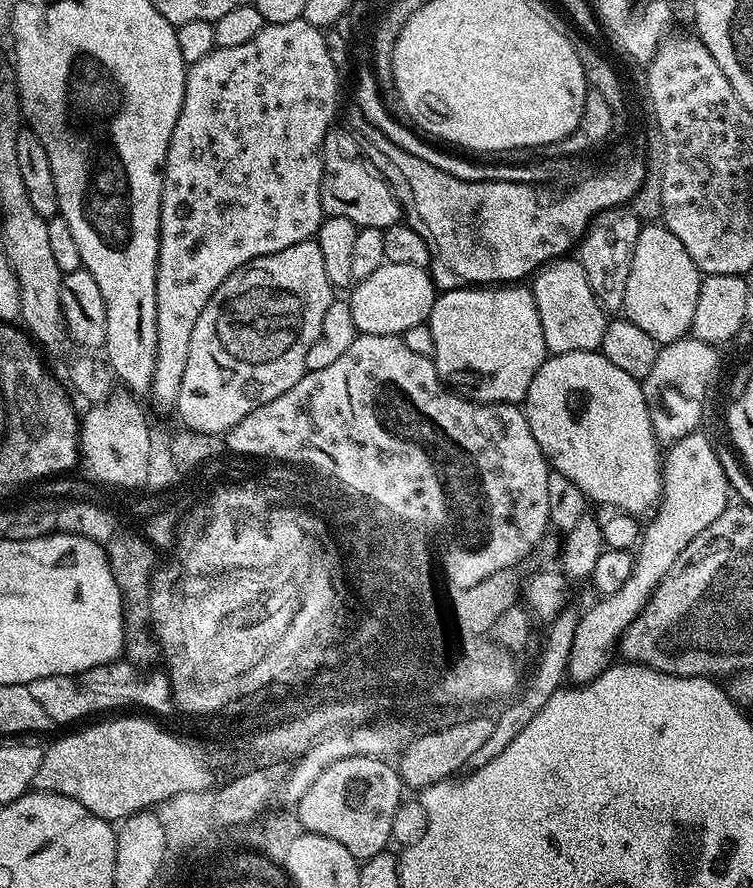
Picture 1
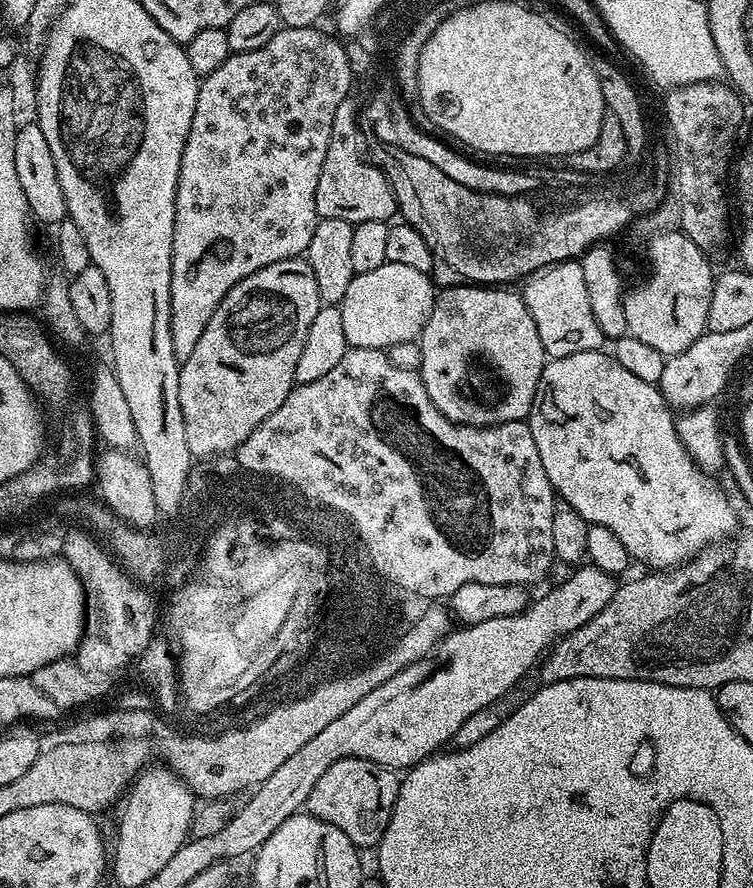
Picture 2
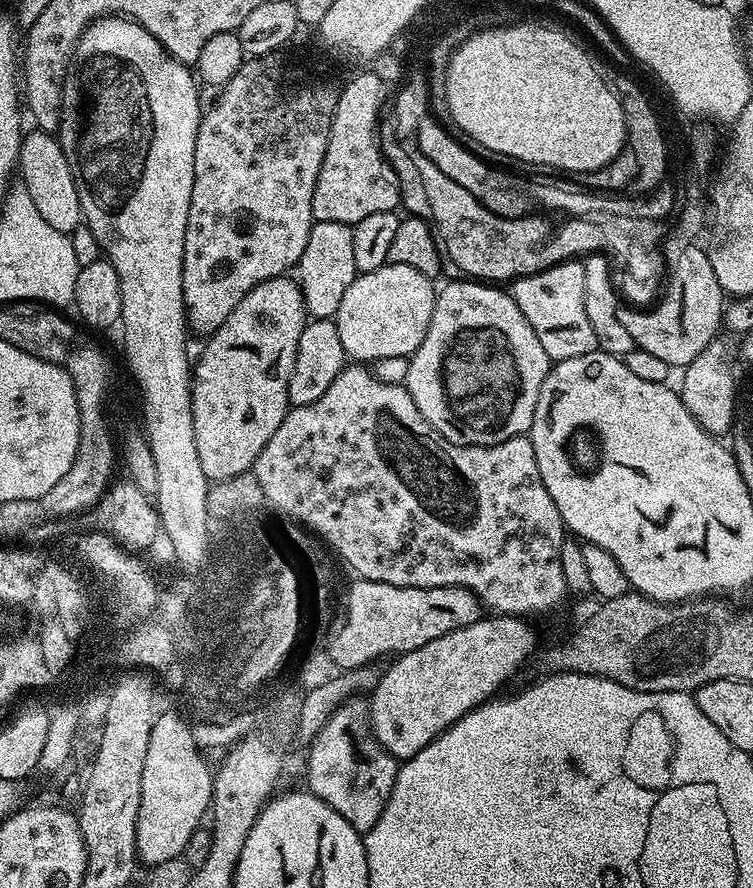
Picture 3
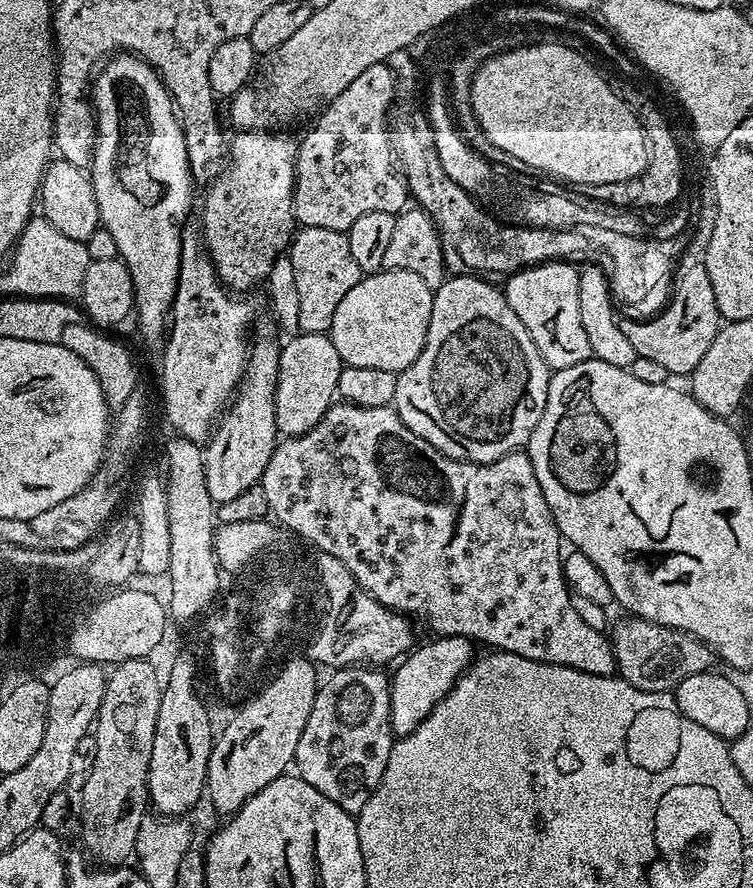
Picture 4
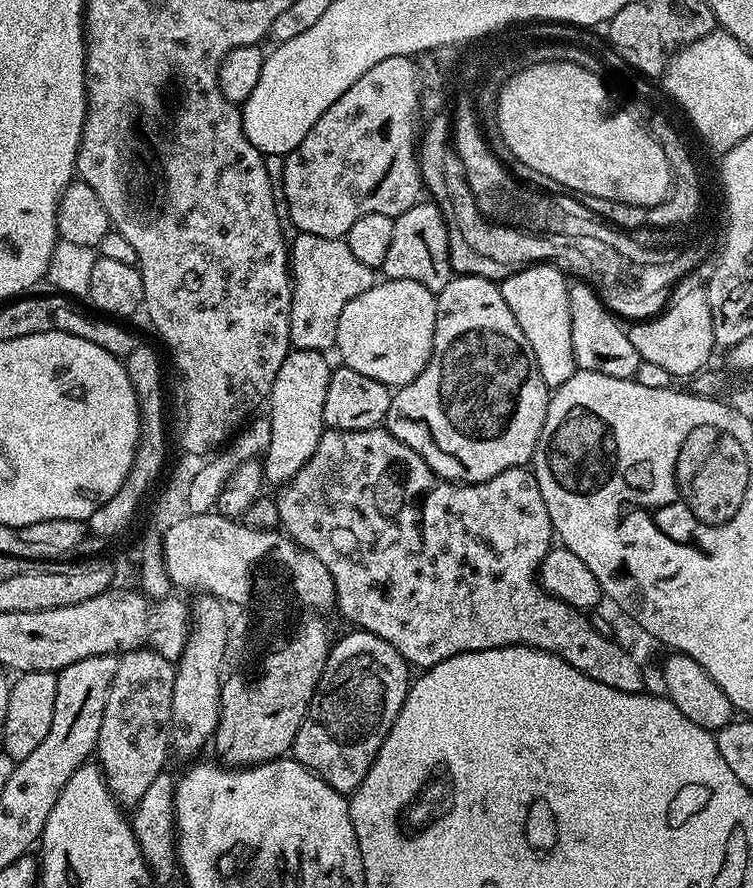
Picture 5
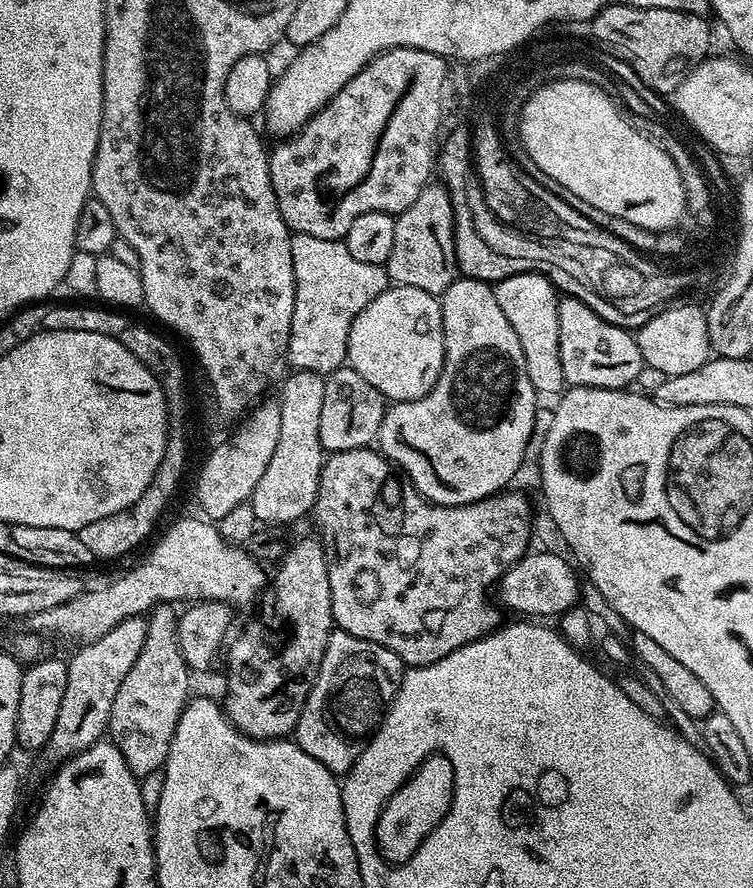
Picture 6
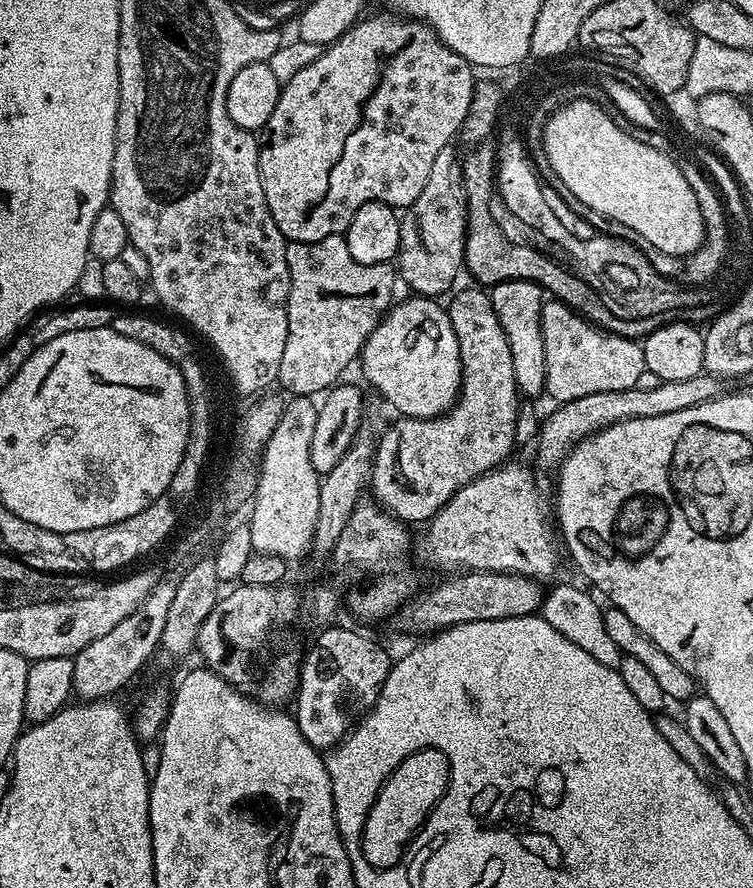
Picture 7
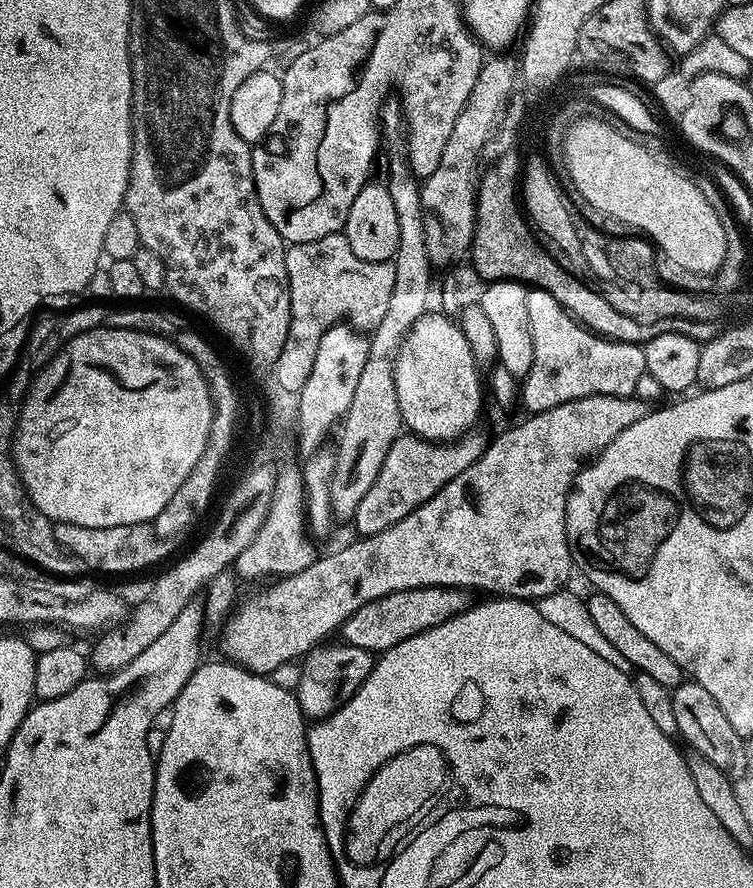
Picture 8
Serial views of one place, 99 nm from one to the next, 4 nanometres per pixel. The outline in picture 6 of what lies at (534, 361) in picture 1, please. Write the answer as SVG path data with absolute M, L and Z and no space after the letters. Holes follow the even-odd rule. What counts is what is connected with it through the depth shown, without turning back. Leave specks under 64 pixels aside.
M457 278L445 290L444 295L439 297L439 301L442 310L442 330L444 331L444 365L440 371L440 376L434 382L432 389L422 398L393 403L385 411L378 437L378 448L384 453L384 457L391 460L393 465L403 473L407 483L416 487L416 491L425 500L429 500L431 504L460 508L463 504L473 504L486 499L488 496L494 496L497 492L503 492L513 483L514 474L517 473L518 466L522 463L522 454L525 453L532 433L538 428L538 424L536 424L538 393L530 382L530 374L526 374L526 354L522 354L522 342L518 342L518 334L514 334L514 326L510 326L506 314L502 314L502 306L498 306L498 298L491 283L483 280Z

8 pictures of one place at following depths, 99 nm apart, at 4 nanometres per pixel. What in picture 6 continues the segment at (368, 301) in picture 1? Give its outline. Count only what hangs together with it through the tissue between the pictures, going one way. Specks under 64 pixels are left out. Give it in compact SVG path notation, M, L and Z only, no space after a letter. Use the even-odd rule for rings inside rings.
M401 284L389 286L366 310L354 318L348 335L347 367L358 370L374 390L384 395L385 401L399 402L422 398L434 386L444 365L444 331L440 301L426 290L414 290L414 286Z

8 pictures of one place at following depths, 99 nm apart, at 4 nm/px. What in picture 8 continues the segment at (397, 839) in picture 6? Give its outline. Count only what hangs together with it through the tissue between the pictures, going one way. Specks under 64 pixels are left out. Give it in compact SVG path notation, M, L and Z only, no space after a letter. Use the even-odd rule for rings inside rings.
M432 744L412 747L388 760L372 776L349 816L348 837L356 842L350 844L351 857L360 865L371 867L377 863L379 855L376 850L384 832L402 824L402 818L412 815L433 800L436 792L445 784L447 773L448 761L444 752Z

